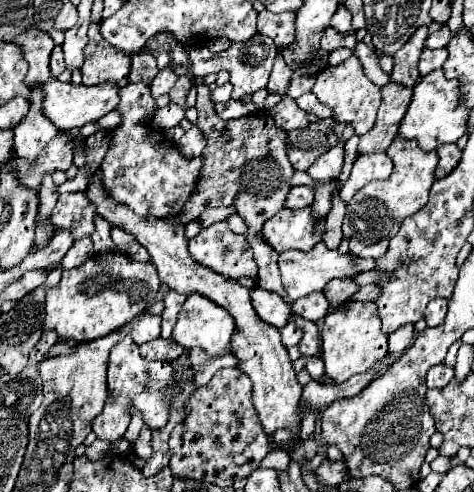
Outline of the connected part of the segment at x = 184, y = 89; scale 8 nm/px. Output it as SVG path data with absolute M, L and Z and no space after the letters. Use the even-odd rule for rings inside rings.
M184 75L178 79L178 83L172 87L172 91L168 93L170 95L170 101L172 103L176 103L176 105L180 105L180 107L184 107L186 105L186 95L188 95L188 89L192 87L192 83L190 83L190 79L186 79Z

